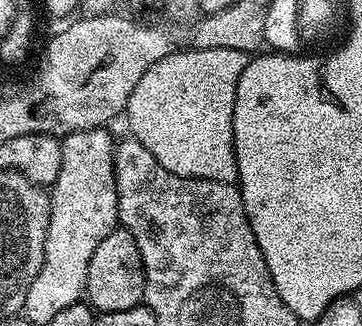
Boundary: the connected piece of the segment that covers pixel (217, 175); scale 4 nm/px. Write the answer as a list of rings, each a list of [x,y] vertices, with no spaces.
[[[190,48],[164,56],[139,78],[139,86],[135,86],[129,99],[127,117],[132,139],[143,142],[155,154],[155,162],[171,174],[237,184],[237,151],[233,148],[235,90],[239,86],[239,74],[243,74],[249,62],[250,57],[243,50],[218,48]]]

